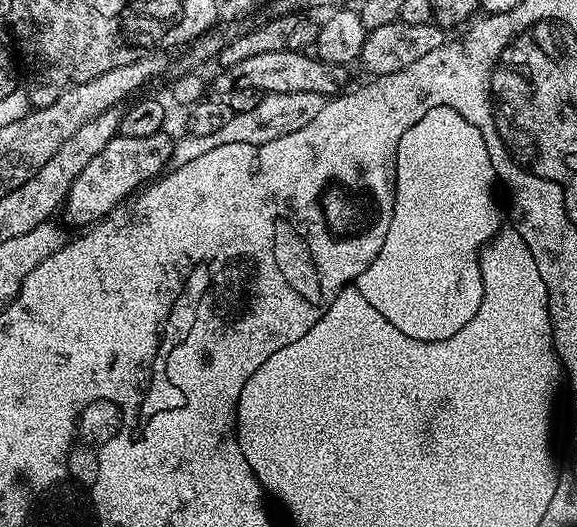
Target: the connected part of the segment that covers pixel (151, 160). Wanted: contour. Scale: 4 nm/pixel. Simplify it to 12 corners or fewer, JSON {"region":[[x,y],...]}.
{"region":[[112,138],[74,180],[62,207],[76,226],[99,223],[161,177],[174,142]]}

